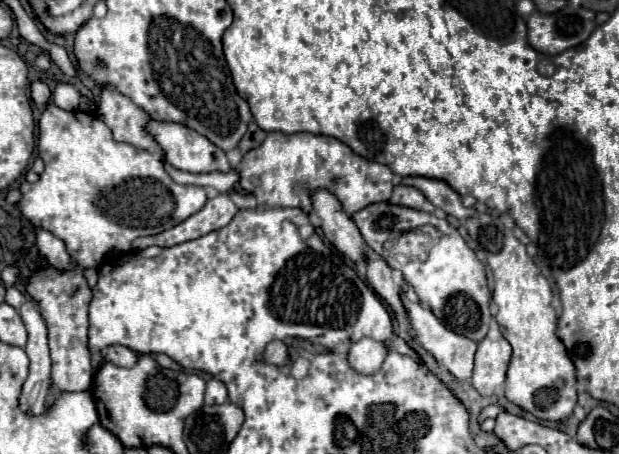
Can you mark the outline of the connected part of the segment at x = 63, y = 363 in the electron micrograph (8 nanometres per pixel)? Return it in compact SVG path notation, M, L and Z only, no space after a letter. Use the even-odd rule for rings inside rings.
M76 266L68 272L60 272L56 268L42 270L26 280L28 294L38 302L42 316L48 324L48 340L52 354L52 380L56 392L70 390L88 390L92 384L94 368L88 350L88 304L92 292Z

